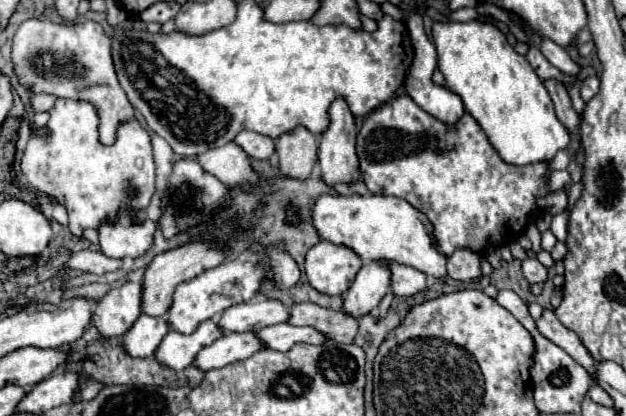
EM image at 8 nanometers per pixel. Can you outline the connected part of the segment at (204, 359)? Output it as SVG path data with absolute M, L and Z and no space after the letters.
M227 332L223 338L215 340L211 346L205 346L195 358L195 366L201 370L223 368L227 364L249 358L253 352L263 350L265 344L257 338L255 332Z

